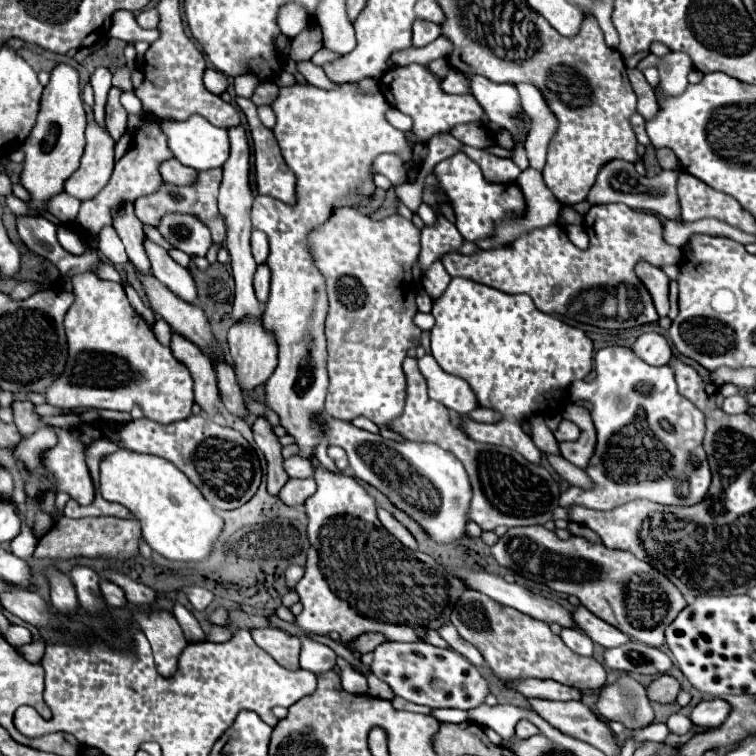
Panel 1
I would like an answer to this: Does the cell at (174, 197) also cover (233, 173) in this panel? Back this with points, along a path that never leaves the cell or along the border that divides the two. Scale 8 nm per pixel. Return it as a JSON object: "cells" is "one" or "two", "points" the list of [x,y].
{"cells":"two","points":[[222,169],[223,178],[220,184],[217,205],[225,222],[227,236],[224,244]]}

